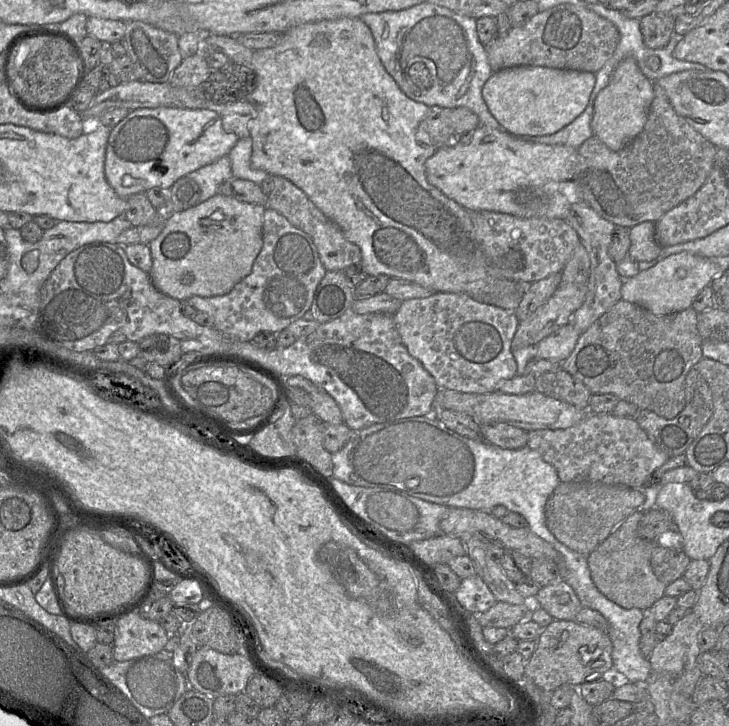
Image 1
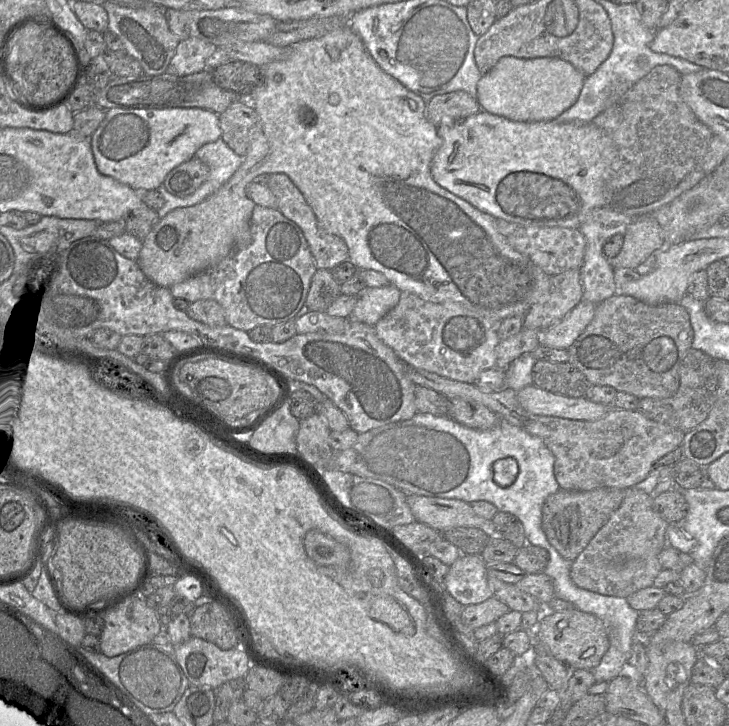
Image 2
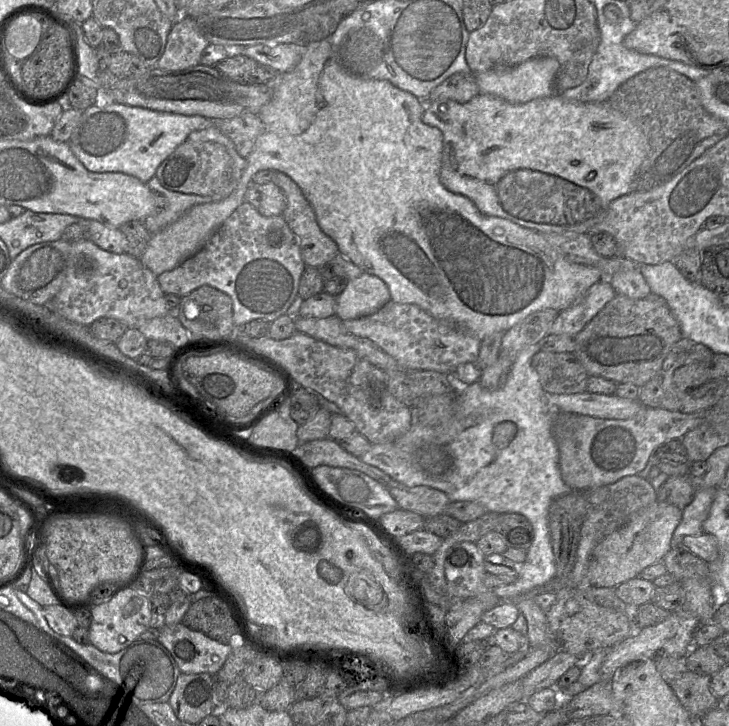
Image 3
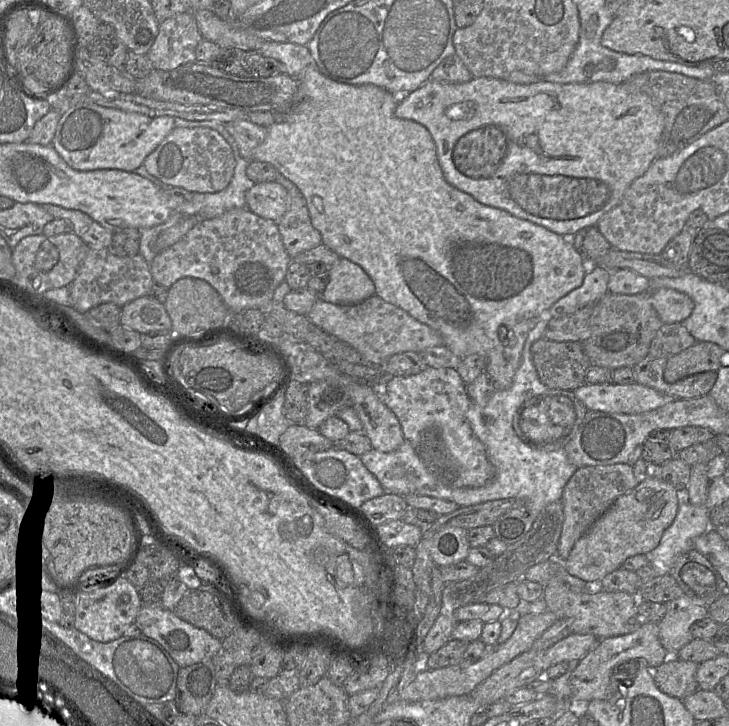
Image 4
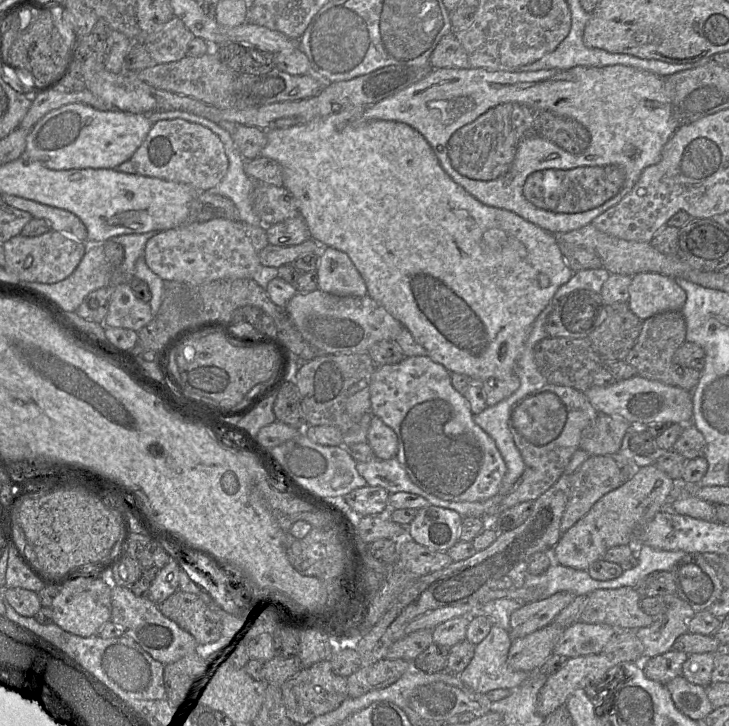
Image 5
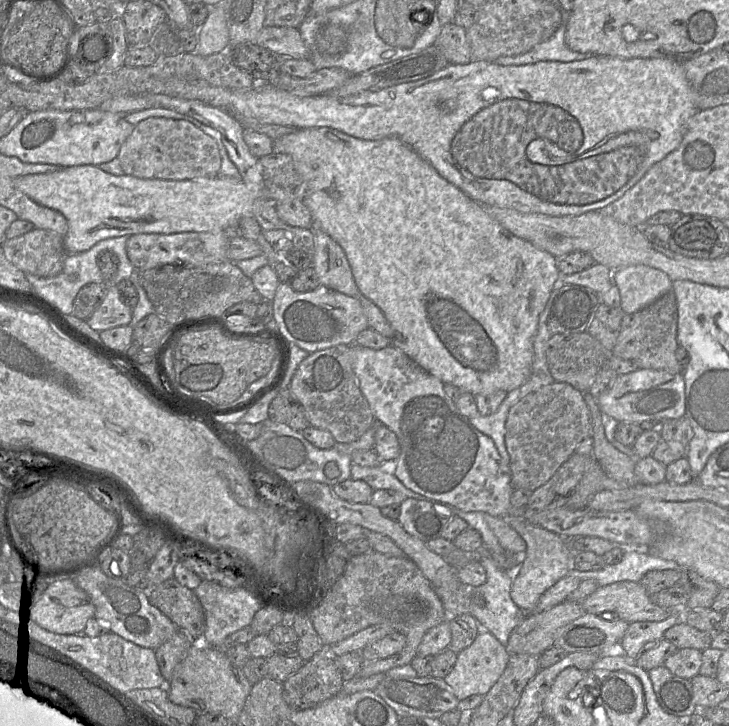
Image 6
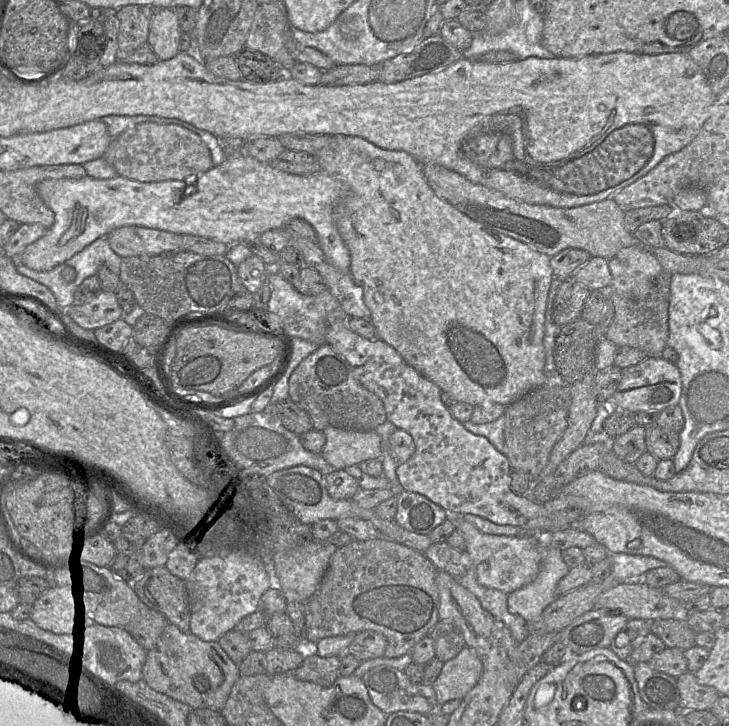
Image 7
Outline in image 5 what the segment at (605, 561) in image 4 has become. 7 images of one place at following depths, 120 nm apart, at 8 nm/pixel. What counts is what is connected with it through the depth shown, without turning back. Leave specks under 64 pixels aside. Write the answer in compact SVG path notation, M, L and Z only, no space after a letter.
M657 465L640 467L633 478L603 495L586 515L562 533L550 555L558 564L586 571L592 563L604 559L609 548L630 544L633 529L664 510L673 498L674 489L675 481Z

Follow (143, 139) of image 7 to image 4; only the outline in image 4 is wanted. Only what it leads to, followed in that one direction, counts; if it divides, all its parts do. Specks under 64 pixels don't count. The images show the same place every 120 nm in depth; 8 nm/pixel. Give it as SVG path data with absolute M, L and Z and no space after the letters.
M175 127L143 162L146 170L162 183L193 193L215 193L230 183L236 161L230 145L209 128Z

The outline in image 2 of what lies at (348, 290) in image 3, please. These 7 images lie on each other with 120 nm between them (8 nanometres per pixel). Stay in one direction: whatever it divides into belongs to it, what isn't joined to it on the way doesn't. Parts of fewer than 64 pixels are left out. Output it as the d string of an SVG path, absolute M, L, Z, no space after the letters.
M394 285L365 287L357 295L357 303L349 319L374 326L401 298L401 291Z

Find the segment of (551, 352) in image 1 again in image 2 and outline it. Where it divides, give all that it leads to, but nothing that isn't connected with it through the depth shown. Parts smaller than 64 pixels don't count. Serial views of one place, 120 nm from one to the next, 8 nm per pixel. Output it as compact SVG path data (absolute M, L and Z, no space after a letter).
M581 300L566 316L541 333L540 344L566 349L584 331L596 312L597 304Z

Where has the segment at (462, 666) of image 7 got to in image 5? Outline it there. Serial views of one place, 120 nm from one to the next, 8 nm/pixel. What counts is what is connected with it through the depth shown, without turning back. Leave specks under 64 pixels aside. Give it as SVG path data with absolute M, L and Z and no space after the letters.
M492 625L488 635L475 645L474 656L458 676L470 690L486 694L497 689L513 689L522 685L531 673L509 667L507 657L511 645L509 632Z

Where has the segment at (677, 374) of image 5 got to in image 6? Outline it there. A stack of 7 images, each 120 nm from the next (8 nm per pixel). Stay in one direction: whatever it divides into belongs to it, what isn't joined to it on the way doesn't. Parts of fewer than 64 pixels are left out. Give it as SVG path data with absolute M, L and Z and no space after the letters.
M674 290L645 308L625 314L612 355L633 362L638 368L663 370L671 374L682 374L683 366L675 356L677 341L678 307Z

